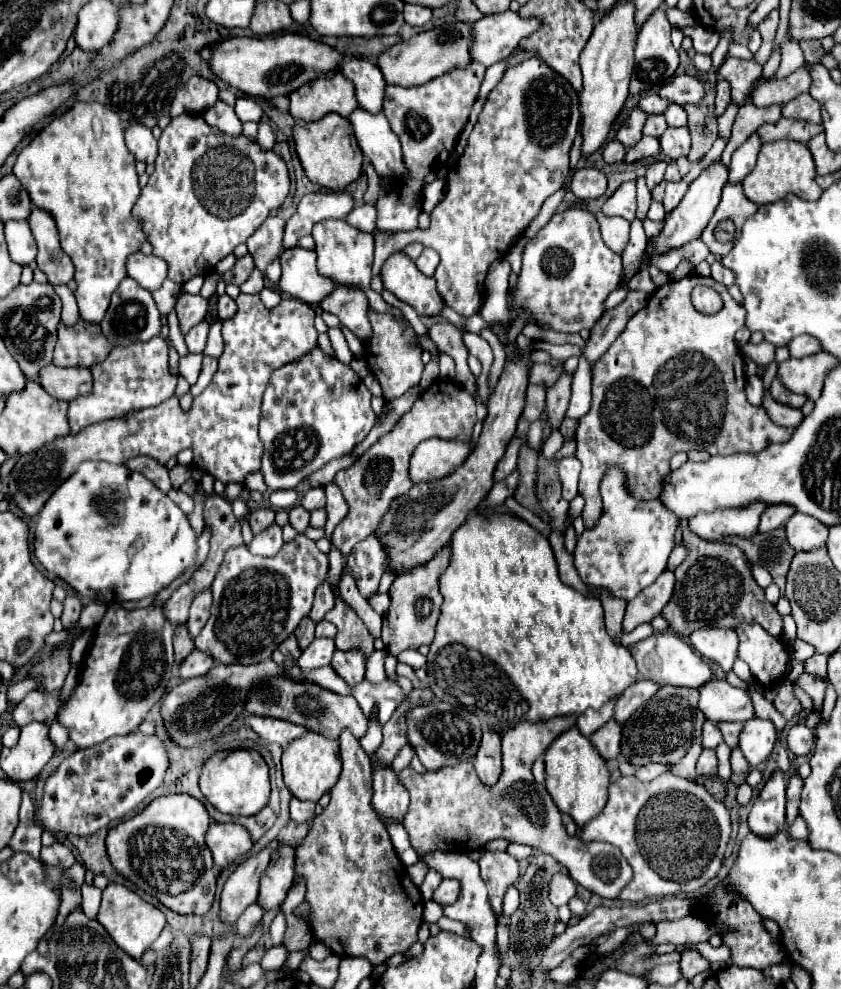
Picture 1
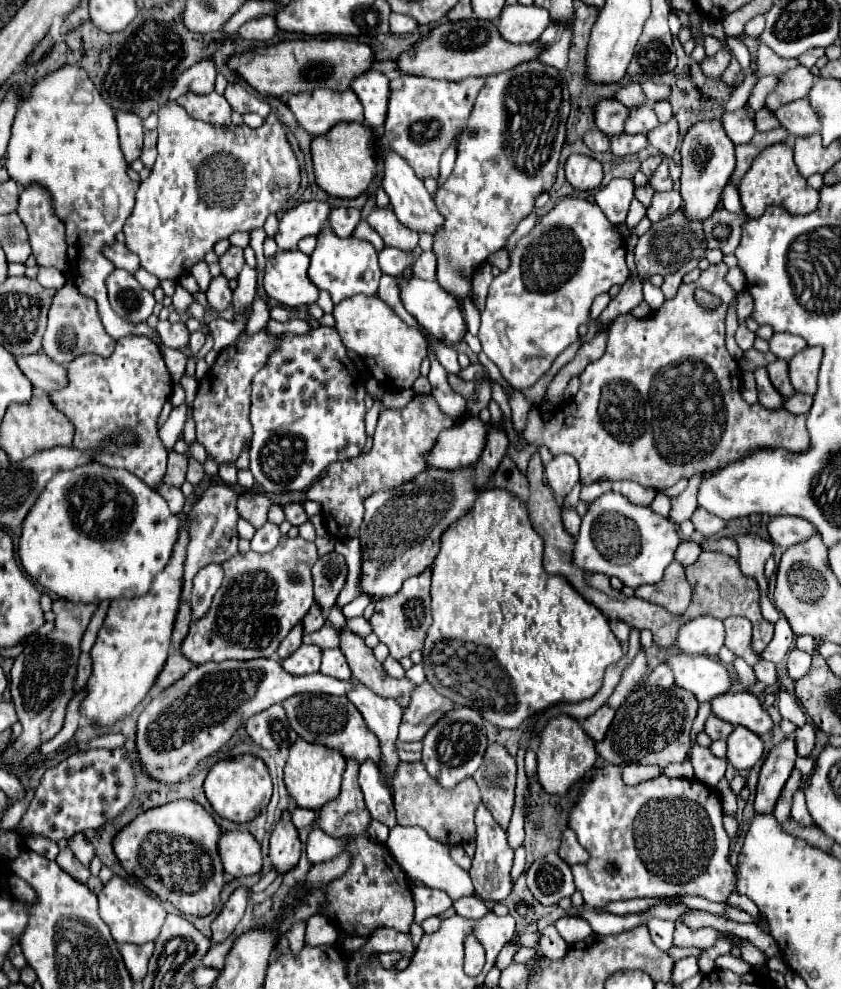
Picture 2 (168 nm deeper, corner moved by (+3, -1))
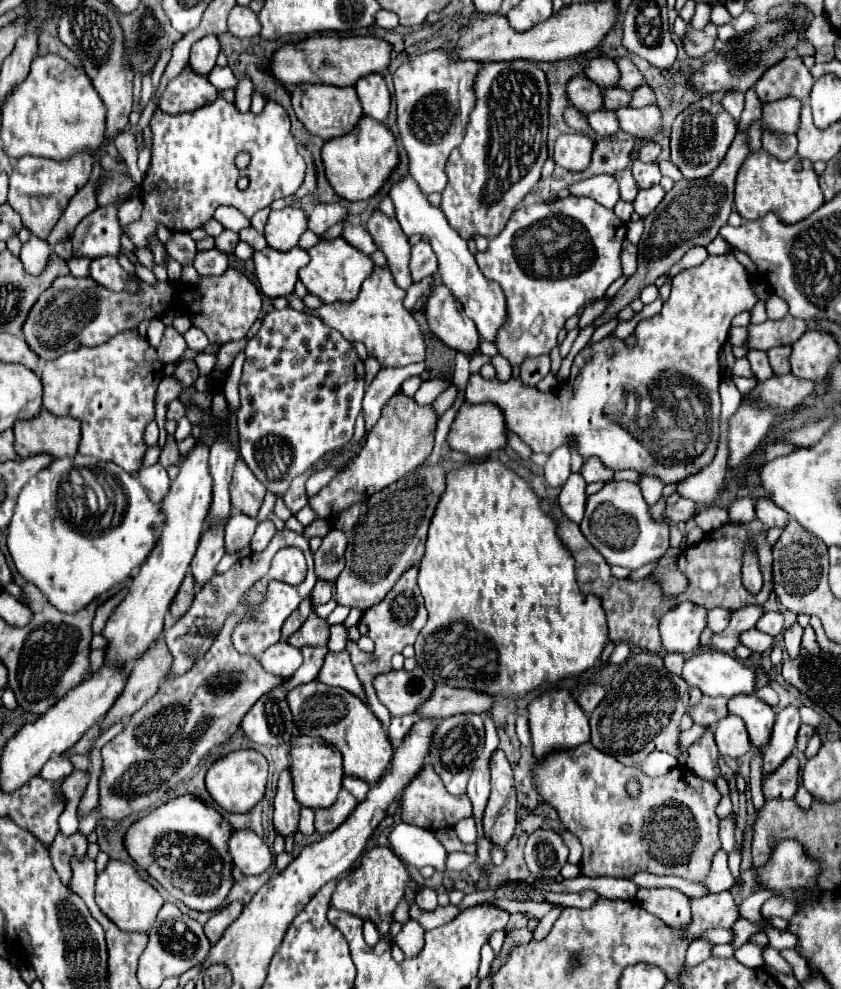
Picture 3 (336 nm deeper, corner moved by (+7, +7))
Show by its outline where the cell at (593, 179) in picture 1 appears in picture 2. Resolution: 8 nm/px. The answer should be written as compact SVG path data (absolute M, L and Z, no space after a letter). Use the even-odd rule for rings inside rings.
M571 155L565 163L565 177L579 191L595 191L603 181L603 167L599 161L585 155Z

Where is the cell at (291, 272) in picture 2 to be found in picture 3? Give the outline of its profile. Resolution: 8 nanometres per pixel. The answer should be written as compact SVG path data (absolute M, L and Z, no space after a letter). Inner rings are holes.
M265 247L261 251L253 251L255 275L259 281L259 289L267 297L285 297L293 293L297 271L309 263L309 255L301 247L293 247L287 253Z

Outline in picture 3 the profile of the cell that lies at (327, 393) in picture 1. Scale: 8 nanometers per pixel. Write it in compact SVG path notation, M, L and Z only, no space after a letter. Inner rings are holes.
M291 307L281 311L273 309L263 317L259 331L245 347L245 355L247 359L239 383L241 405L237 411L239 453L267 491L283 495L291 481L305 473L323 453L339 449L351 441L365 393L365 367L353 343L325 327L321 319L309 317Z

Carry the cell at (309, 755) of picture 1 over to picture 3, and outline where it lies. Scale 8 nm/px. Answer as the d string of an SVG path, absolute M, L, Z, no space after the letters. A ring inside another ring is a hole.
M295 737L291 741L291 773L295 797L303 807L327 809L335 803L343 783L343 759L341 753L317 737Z

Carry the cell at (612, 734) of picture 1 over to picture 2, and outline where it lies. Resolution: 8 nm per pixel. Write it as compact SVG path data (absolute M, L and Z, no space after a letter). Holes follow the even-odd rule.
M601 707L597 713L593 713L589 719L583 721L585 733L587 733L595 743L599 743L599 741L605 737L605 731L609 729L609 723L613 721L613 715L615 715L613 709Z

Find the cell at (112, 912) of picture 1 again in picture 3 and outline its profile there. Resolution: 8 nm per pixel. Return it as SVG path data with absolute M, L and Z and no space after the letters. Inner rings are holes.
M109 859L107 867L97 875L95 901L97 901L99 909L119 929L139 931L139 933L147 933L153 927L155 917L157 917L159 909L163 907L163 897L159 895L159 891L151 883L147 883L133 865L117 861L117 859Z

